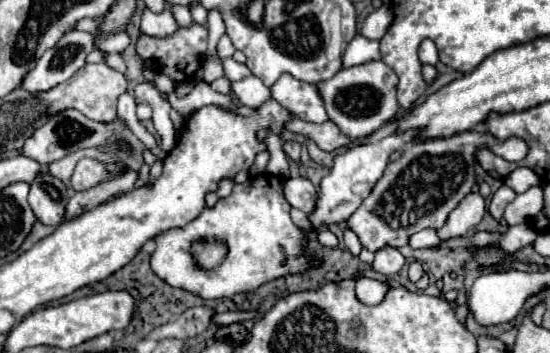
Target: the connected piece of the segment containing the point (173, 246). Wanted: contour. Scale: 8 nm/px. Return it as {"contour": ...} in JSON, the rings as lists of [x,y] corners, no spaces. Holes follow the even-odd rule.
{"contour":[[[271,174],[255,176],[245,184],[235,186],[231,196],[219,200],[215,208],[205,208],[205,212],[185,228],[173,228],[159,234],[149,264],[163,282],[205,300],[253,292],[277,276],[299,272],[307,266],[307,258],[301,256],[301,240],[305,234],[289,218],[289,208],[291,206],[283,196],[283,178]],[[197,242],[223,244],[227,254],[221,264],[215,268],[199,266],[197,258],[191,254],[191,248]]]}

